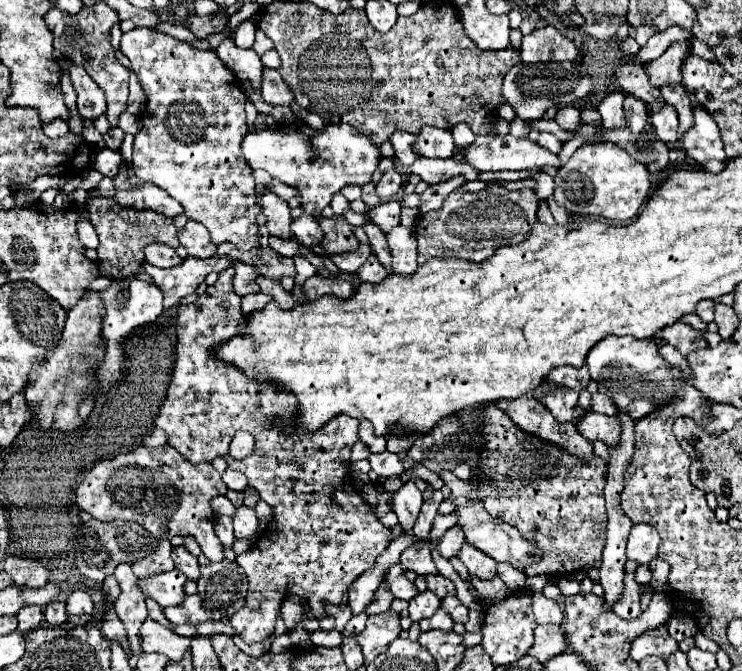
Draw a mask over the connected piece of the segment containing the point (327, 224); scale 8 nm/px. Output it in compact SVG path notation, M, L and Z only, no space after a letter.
M341 217L323 219L321 225L325 229L321 247L325 249L327 255L341 255L341 253L355 251L359 247L359 241L353 235L353 227L345 219Z

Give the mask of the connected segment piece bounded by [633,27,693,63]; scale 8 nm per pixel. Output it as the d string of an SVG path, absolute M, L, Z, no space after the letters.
M671 27L669 31L663 31L663 33L655 33L655 35L647 41L647 45L643 45L637 55L633 55L633 61L635 61L635 63L649 63L649 61L657 59L657 57L667 49L667 45L671 45L671 43L675 43L675 41L685 41L685 39L689 39L689 37L693 37L691 31L679 31L677 27L675 27L675 29Z

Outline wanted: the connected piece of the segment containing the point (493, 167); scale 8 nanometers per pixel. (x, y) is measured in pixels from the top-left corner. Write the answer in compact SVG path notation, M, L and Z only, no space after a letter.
M477 135L471 145L461 149L461 155L471 167L479 171L507 171L507 169L535 169L535 167L559 169L561 167L557 155L549 153L547 149L539 147L529 139L519 139L513 135Z

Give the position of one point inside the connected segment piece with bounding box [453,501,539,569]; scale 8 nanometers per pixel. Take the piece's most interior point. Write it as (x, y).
(504, 543)

